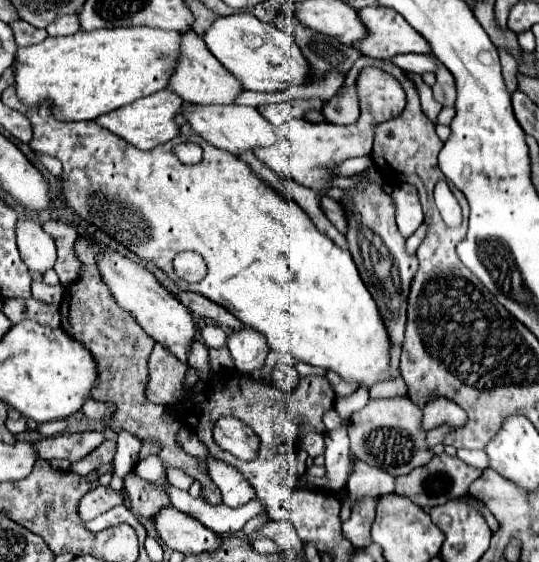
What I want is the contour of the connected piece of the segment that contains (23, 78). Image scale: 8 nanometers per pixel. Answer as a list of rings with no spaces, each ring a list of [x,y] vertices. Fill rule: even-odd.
[[[152,27],[96,29],[68,37],[46,37],[38,45],[18,49],[16,93],[28,107],[40,107],[50,99],[52,113],[60,121],[92,121],[164,89],[178,49],[180,35],[176,31]]]

